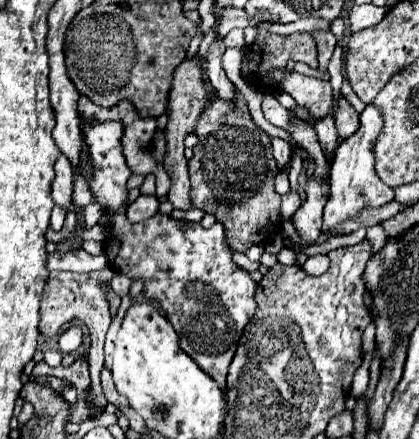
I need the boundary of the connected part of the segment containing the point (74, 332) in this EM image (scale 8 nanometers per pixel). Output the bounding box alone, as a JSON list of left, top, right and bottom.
[59,326,83,354]

